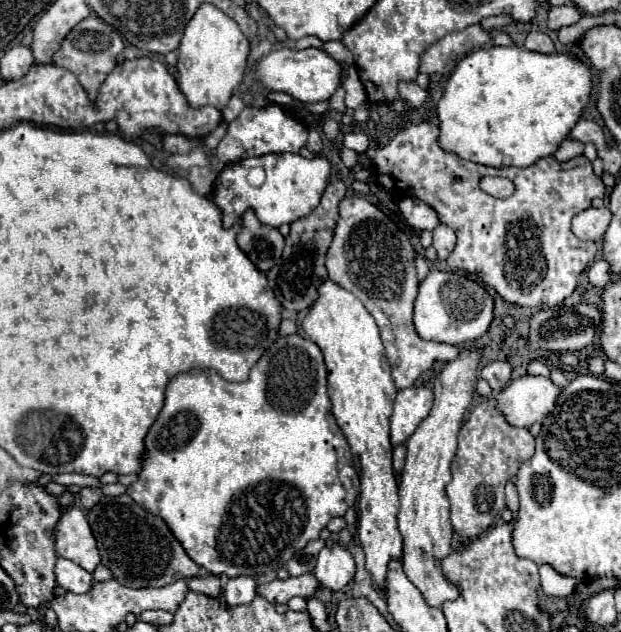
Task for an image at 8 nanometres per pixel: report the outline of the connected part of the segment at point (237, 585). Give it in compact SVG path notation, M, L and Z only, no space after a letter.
M239 576L239 578L231 578L227 580L227 584L223 586L223 596L225 602L229 606L239 606L239 604L249 604L255 598L255 578L251 576Z

